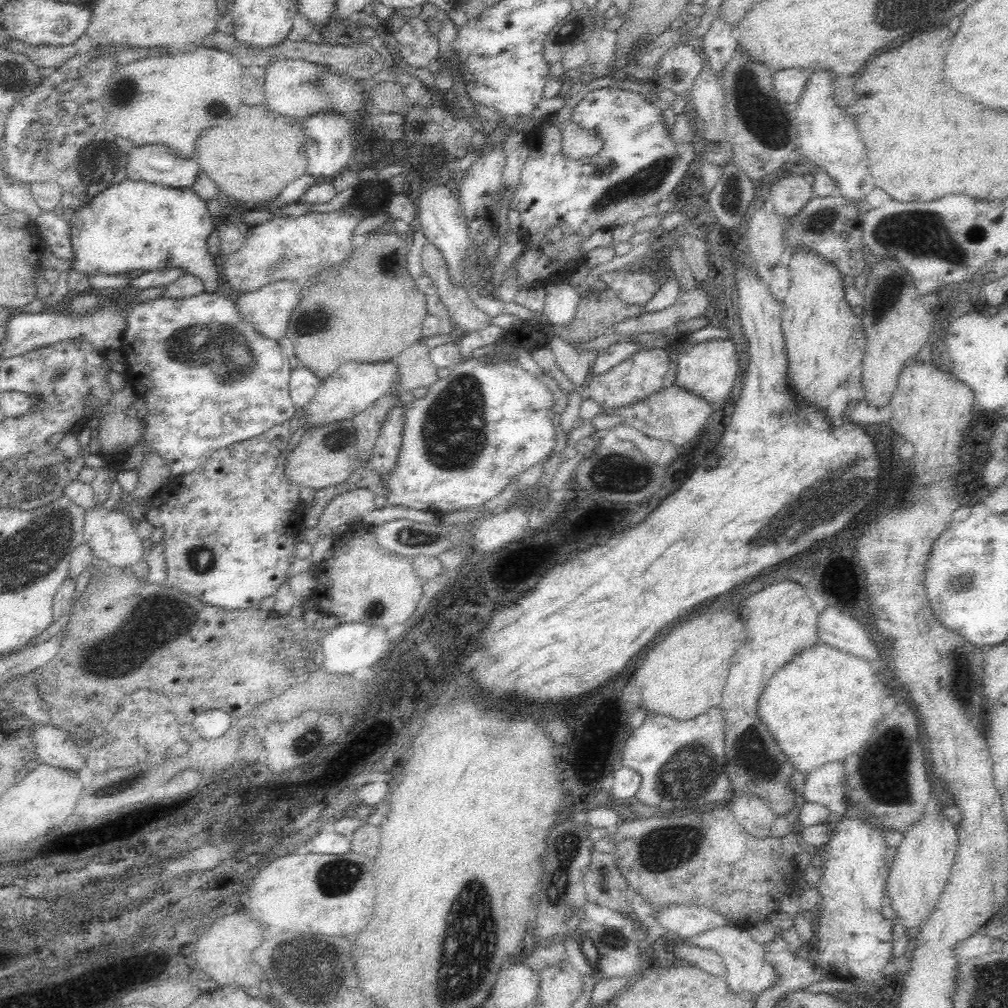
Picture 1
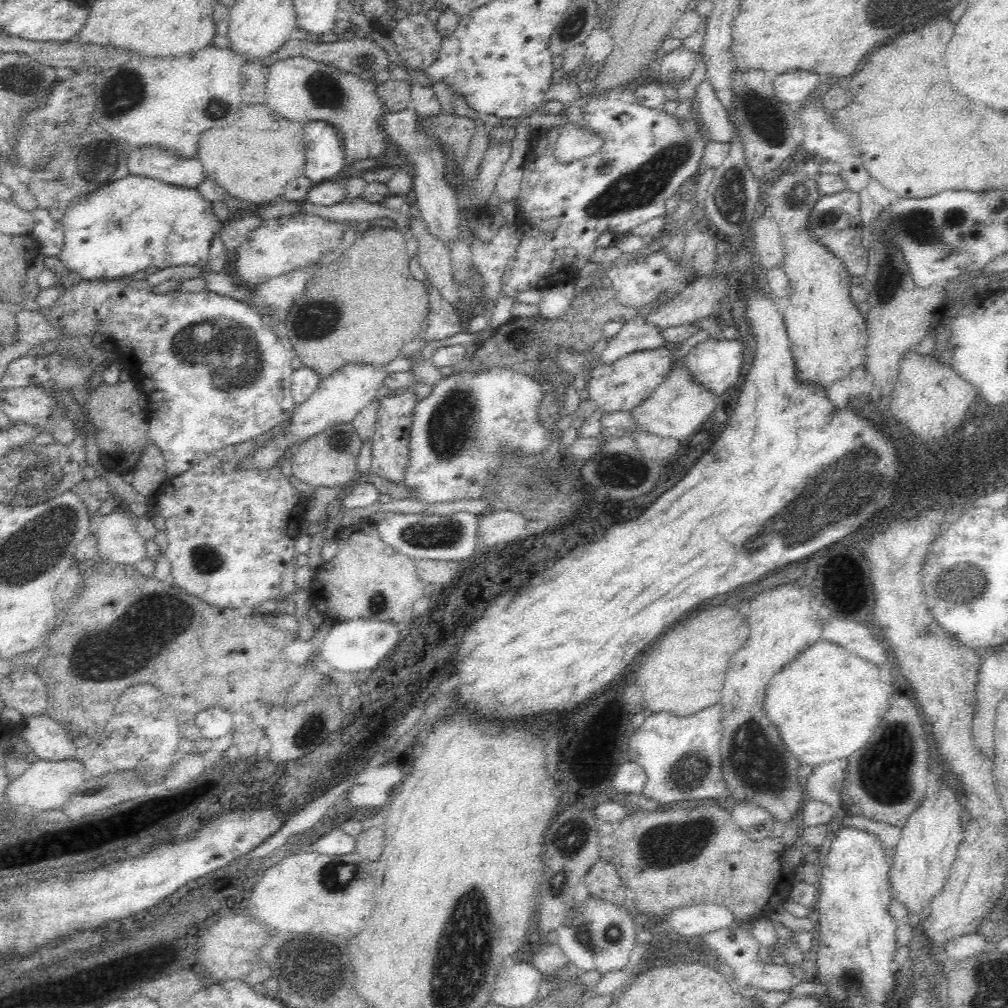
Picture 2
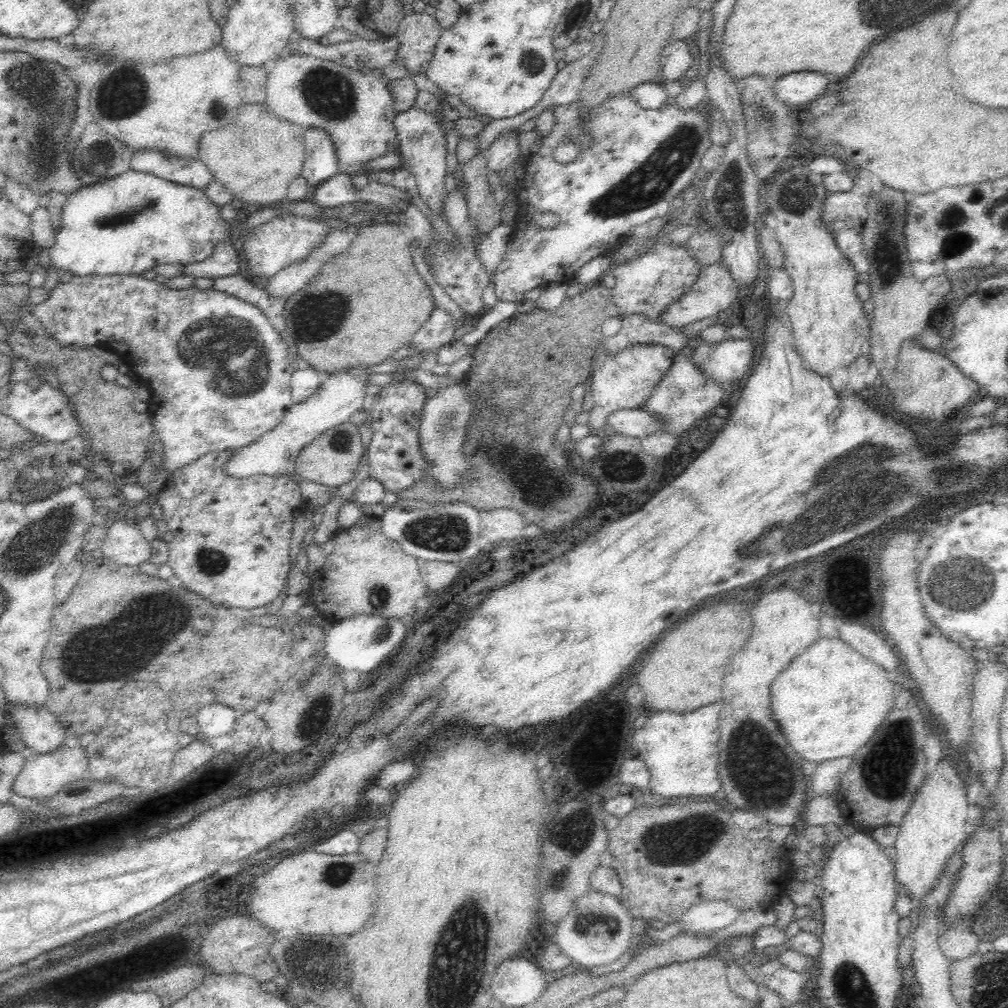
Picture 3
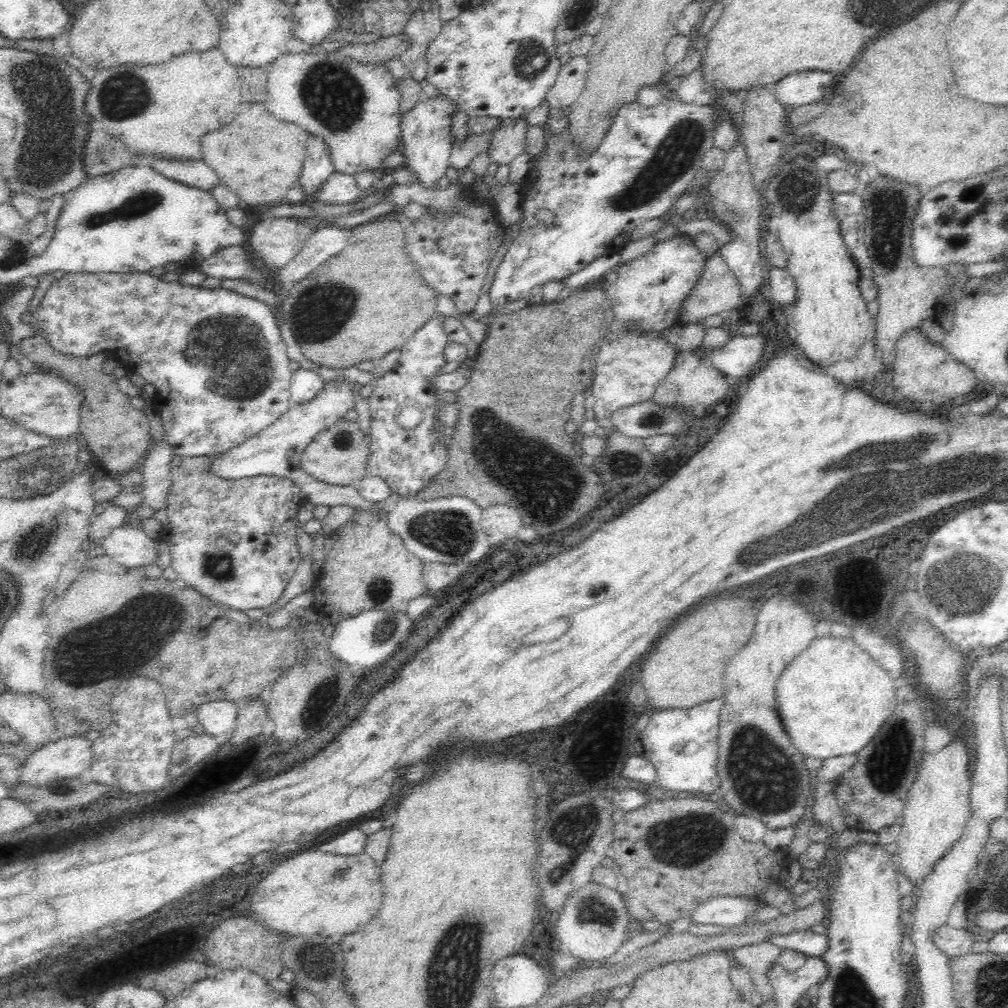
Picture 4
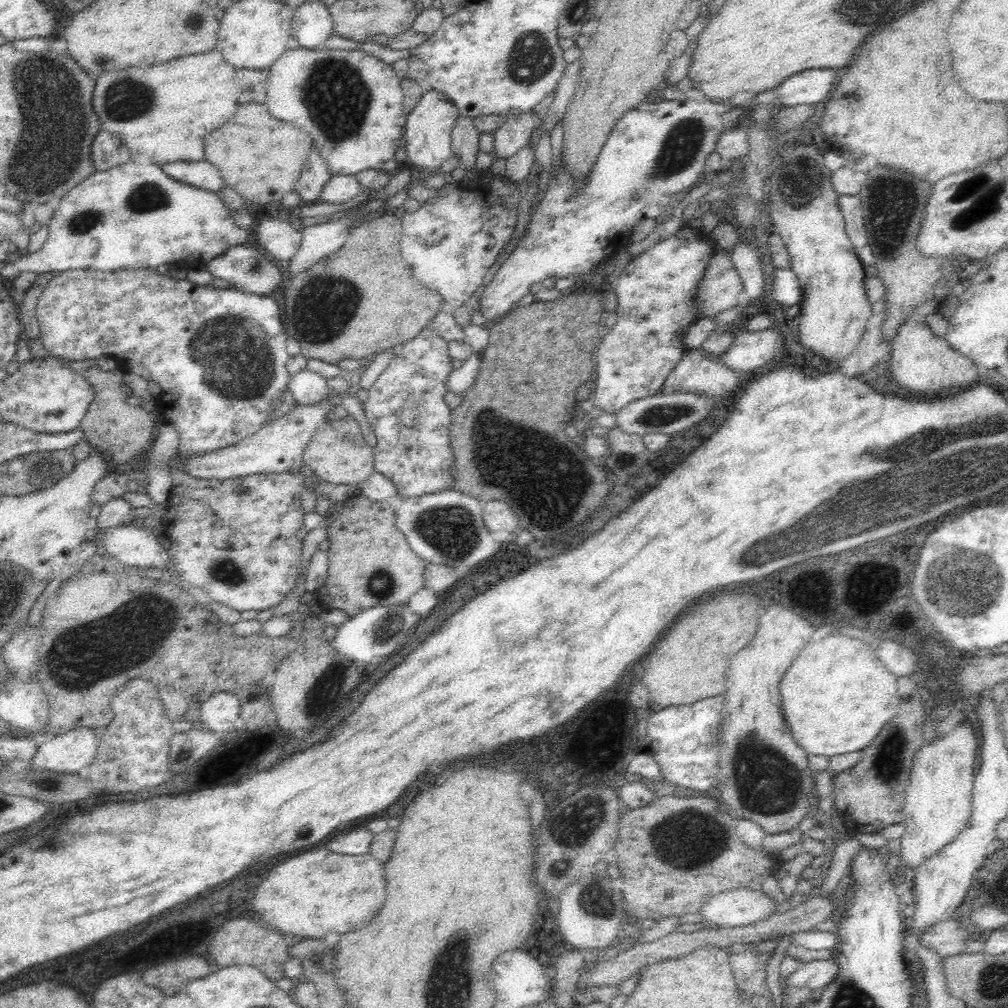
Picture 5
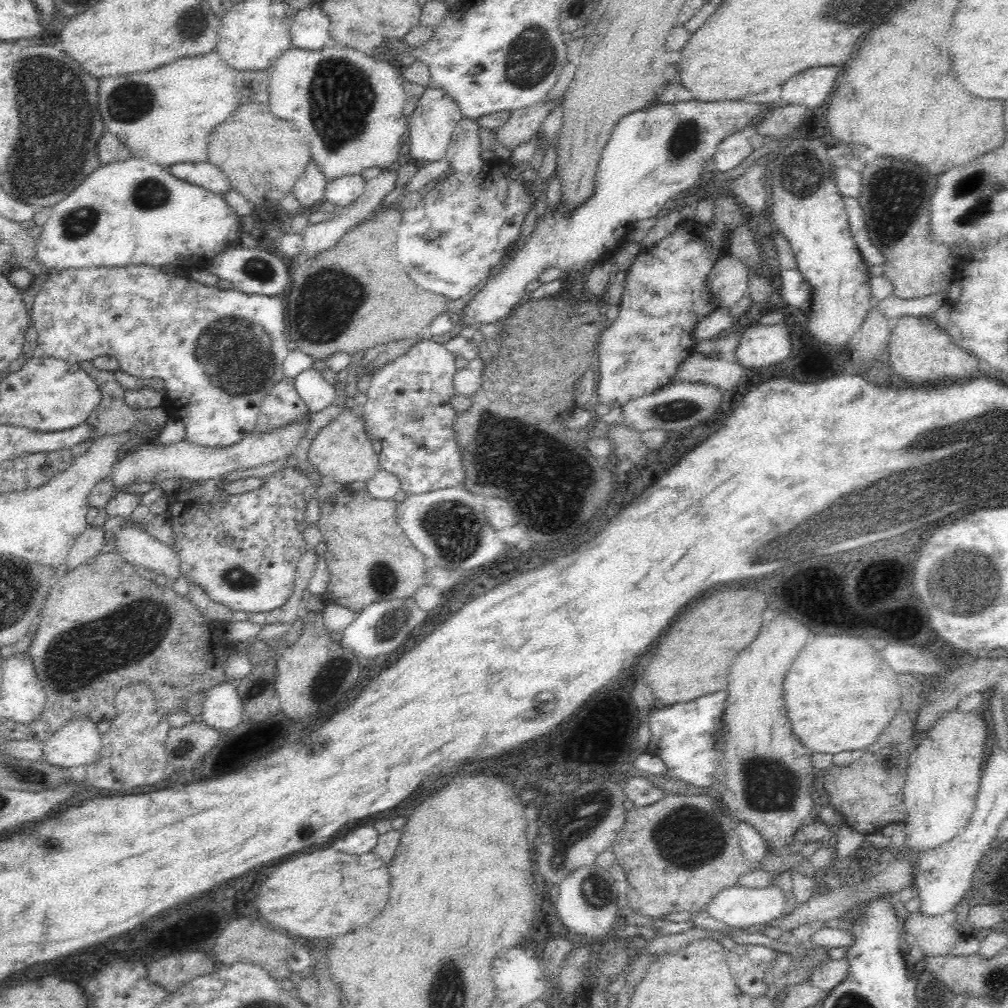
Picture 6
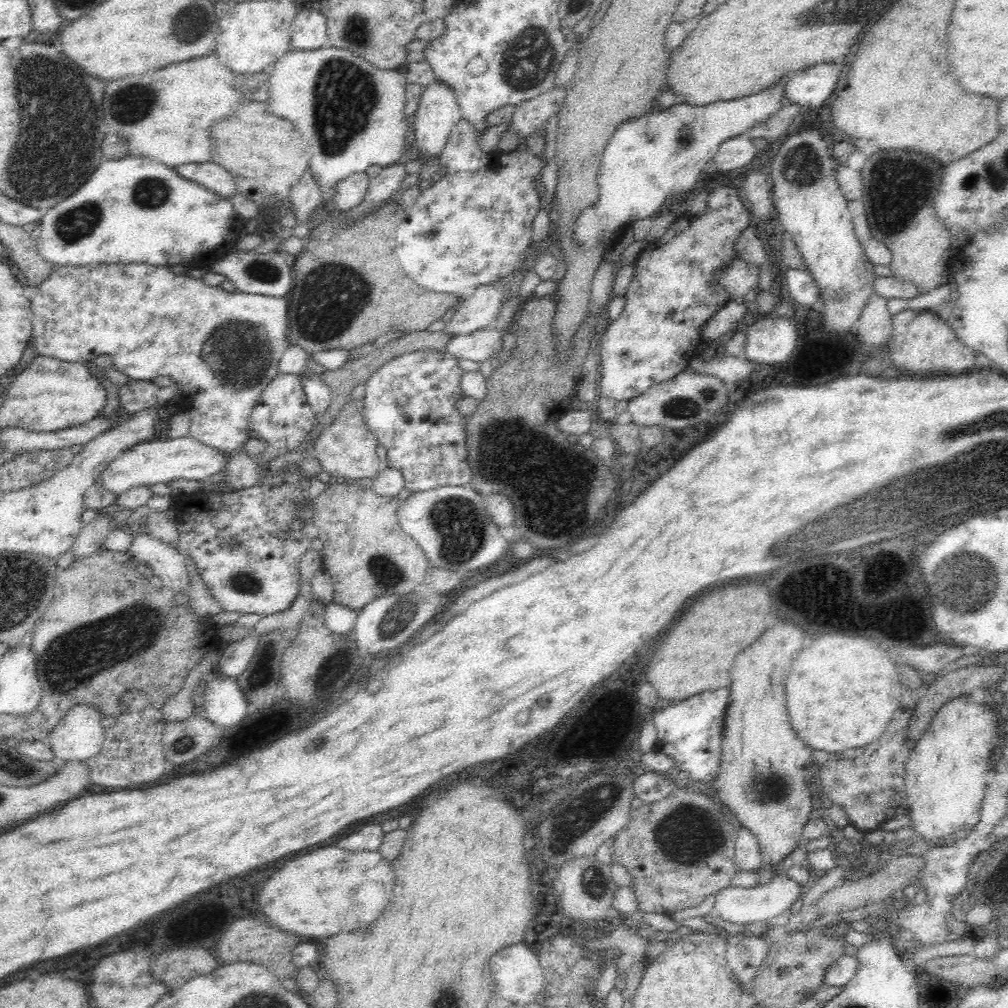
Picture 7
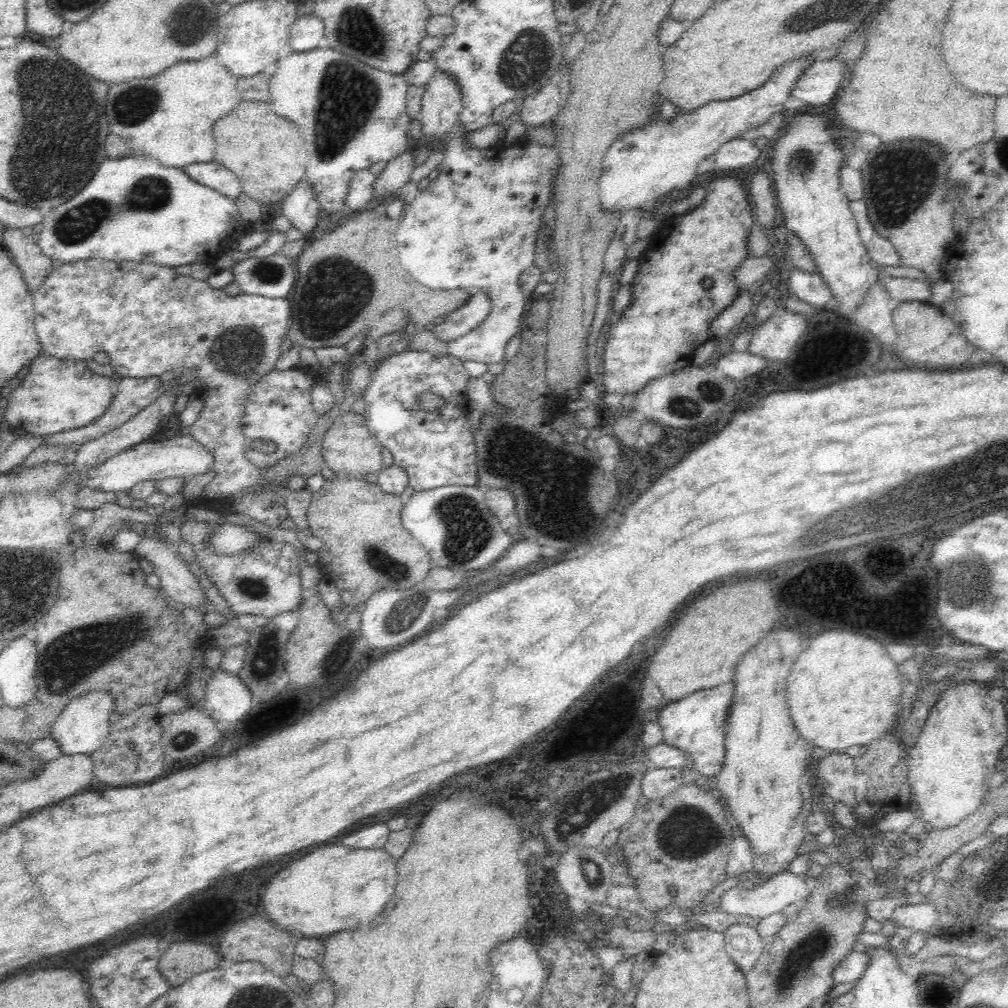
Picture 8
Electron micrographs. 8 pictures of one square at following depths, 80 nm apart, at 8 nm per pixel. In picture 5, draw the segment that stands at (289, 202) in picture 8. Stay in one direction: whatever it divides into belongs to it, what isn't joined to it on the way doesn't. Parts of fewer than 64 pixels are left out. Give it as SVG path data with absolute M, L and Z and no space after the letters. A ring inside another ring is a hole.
M312 146L307 155L306 164L295 184L295 191L301 196L304 204L317 203L322 188L332 176L318 147Z

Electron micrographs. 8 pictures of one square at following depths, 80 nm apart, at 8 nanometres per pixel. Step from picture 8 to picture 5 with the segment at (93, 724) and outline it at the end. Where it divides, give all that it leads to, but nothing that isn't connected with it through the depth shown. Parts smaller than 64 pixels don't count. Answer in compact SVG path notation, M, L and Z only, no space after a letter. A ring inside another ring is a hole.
M76 727L54 739L38 745L34 756L26 763L32 771L60 774L85 772L96 756L96 732Z

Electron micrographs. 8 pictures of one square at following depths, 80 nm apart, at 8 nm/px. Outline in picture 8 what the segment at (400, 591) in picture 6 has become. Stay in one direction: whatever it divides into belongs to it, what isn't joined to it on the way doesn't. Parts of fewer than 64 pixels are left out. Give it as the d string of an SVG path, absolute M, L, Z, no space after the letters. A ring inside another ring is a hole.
M334 477L325 480L321 489L315 489L307 510L308 528L322 541L323 545L317 551L319 565L324 577L334 582L344 606L355 608L365 603L377 590L408 590L426 578L431 569L430 555L402 525L403 505L400 496L385 494L378 484L368 484L359 478Z

